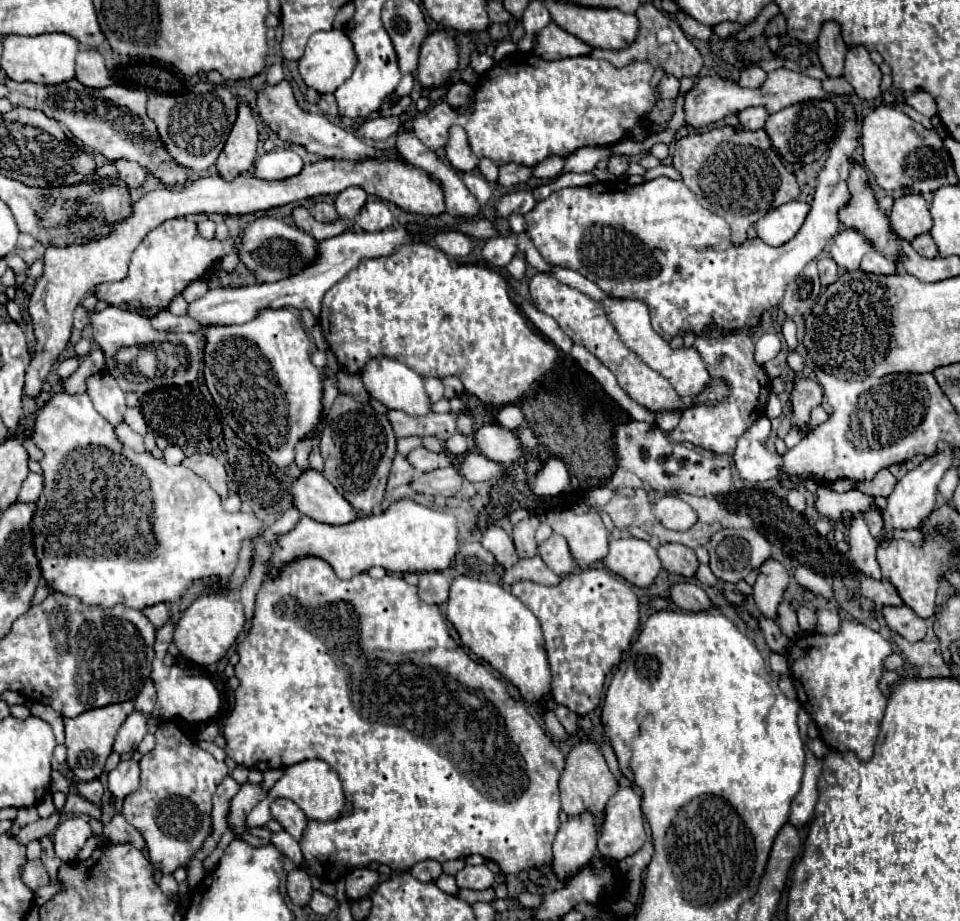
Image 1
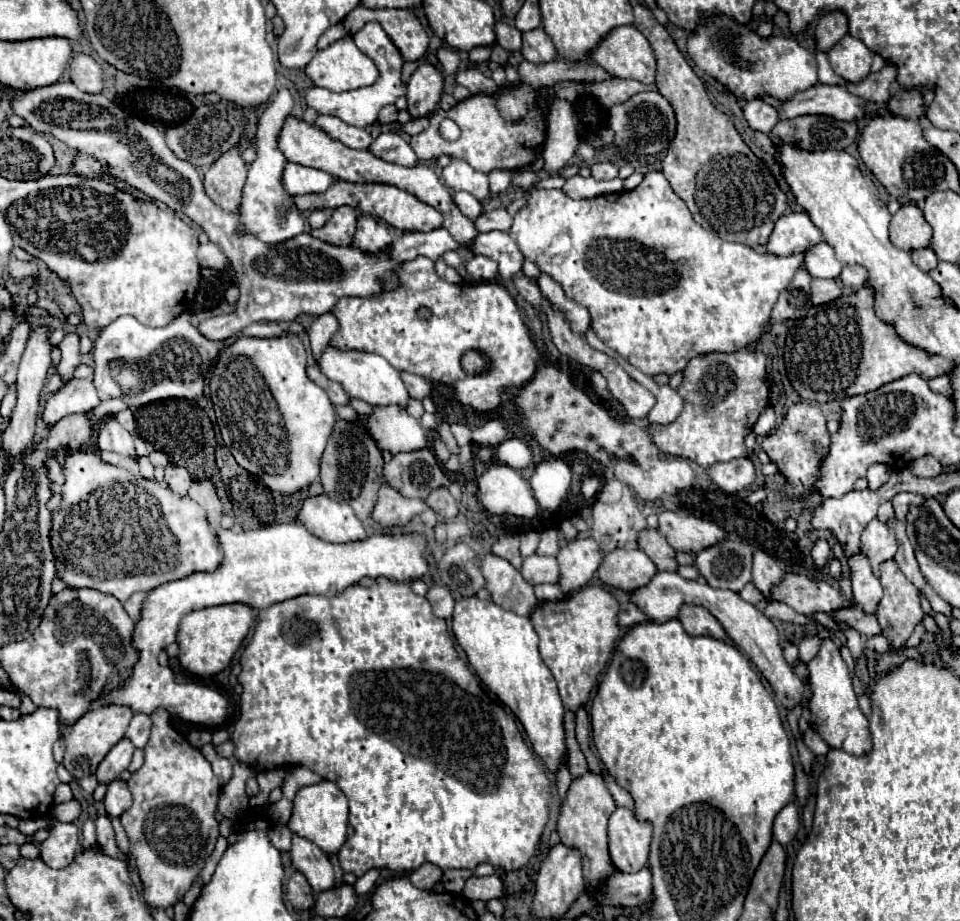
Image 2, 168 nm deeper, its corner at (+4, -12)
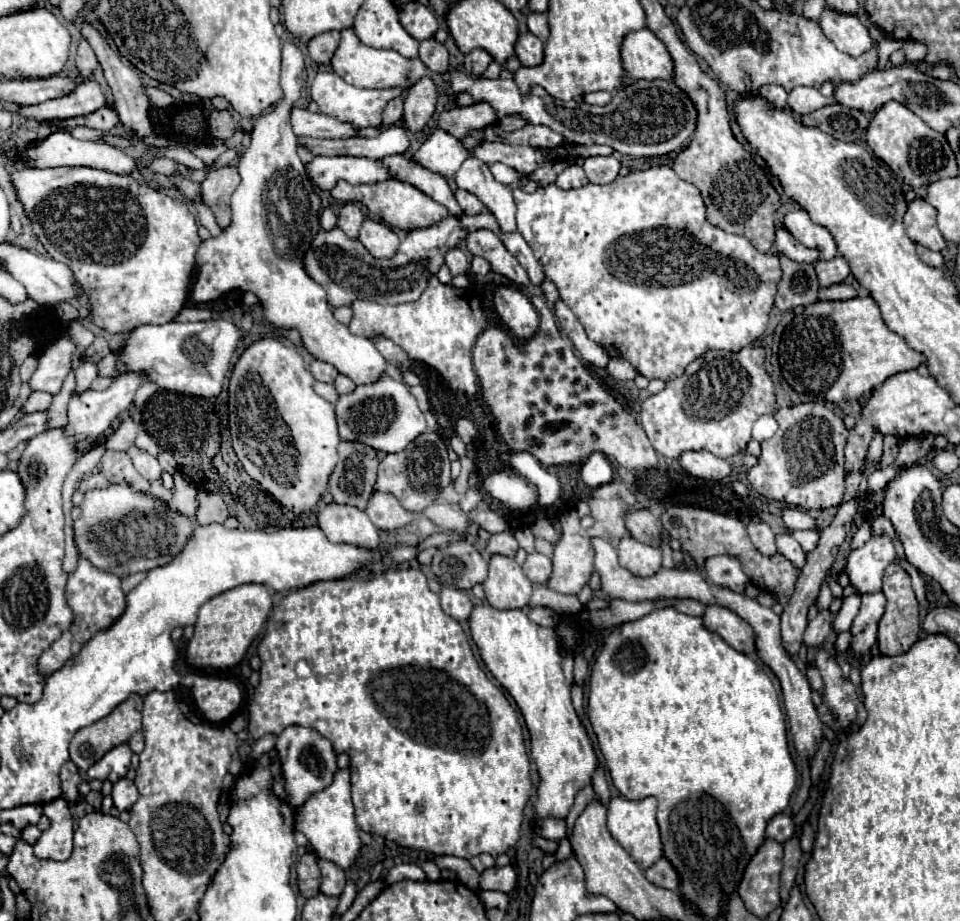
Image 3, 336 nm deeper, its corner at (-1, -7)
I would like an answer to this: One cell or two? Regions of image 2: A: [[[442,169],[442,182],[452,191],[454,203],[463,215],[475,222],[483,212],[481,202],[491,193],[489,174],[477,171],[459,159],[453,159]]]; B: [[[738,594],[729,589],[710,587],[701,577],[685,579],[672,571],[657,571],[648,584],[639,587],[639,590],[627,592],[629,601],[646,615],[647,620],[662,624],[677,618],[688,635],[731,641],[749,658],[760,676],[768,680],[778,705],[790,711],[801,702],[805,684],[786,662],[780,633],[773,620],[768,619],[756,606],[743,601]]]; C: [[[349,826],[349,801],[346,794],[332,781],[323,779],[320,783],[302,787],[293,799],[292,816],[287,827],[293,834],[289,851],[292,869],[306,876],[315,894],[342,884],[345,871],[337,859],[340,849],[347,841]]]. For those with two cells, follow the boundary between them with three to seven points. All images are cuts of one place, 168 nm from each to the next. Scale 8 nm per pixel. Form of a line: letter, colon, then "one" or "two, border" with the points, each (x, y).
A: two, border (452, 192), (455, 190), (467, 191), (480, 202)
B: two, border (677, 618), (679, 609), (685, 603), (699, 604), (719, 622), (728, 640)
C: two, border (293, 835), (297, 834), (311, 840), (324, 853), (332, 865), (337, 885)

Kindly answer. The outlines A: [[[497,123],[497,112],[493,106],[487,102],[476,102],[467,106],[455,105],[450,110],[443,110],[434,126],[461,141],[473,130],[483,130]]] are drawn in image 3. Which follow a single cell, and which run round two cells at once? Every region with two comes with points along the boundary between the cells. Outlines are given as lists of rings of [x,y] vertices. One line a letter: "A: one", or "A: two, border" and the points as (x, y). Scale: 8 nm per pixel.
A: one

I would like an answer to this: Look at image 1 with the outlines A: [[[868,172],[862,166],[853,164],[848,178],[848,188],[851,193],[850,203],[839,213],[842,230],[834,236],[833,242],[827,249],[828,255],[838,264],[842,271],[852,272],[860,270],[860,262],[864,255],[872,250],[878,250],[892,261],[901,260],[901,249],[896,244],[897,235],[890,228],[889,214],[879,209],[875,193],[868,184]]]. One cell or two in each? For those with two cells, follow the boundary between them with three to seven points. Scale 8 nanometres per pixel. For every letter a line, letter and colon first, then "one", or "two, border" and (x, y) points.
A: two, border (842, 227), (854, 228), (875, 249)

